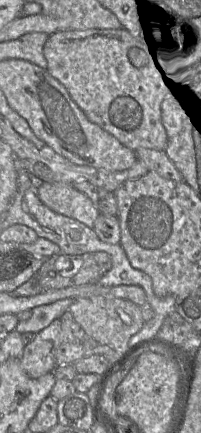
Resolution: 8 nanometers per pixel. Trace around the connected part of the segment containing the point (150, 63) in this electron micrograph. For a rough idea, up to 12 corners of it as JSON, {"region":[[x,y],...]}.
{"region":[[126,29],[58,31],[48,73],[133,151],[174,79]]}

